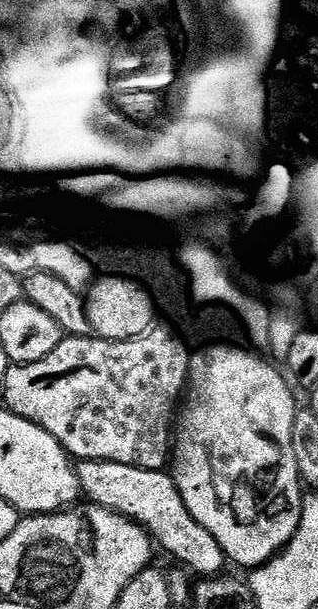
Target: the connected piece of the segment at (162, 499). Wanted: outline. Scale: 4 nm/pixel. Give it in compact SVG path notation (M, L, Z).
M79 462L77 466L79 488L92 507L120 514L128 522L135 522L151 535L154 545L172 554L183 566L188 566L198 577L210 580L224 573L223 565L229 559L221 544L185 508L181 492L175 487L170 473L157 470L138 470L132 466L118 466L112 462Z

